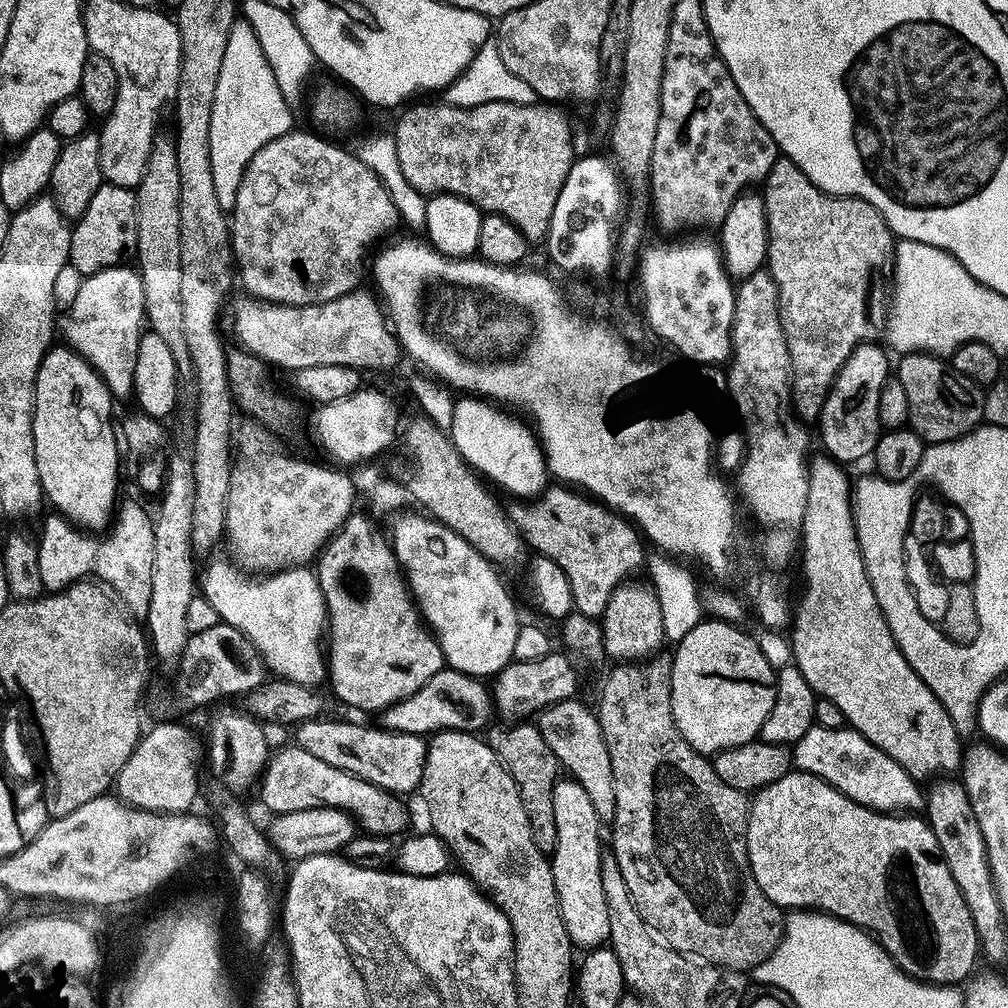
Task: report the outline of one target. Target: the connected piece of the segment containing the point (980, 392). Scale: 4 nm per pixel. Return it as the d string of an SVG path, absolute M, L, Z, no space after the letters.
M913 352L905 355L901 360L904 361L898 364L898 379L906 390L907 401L910 402L908 424L913 432L917 432L924 439L925 445L954 442L985 423L985 389L960 374L947 359L930 356L927 352Z

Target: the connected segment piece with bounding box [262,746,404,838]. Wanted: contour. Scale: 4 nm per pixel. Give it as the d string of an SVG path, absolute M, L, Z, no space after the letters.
M299 746L284 748L271 757L262 777L262 786L263 784L264 804L270 811L276 812L277 817L311 808L337 808L355 817L365 833L380 838L393 837L392 834L404 828L404 810L395 795L375 788L349 773L331 768Z

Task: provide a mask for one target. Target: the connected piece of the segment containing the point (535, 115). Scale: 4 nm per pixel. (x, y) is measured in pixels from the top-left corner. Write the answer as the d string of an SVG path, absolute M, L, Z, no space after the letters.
M447 102L440 105L419 104L412 106L417 108L409 107L409 112L394 129L398 162L402 166L402 174L406 174L406 182L410 182L410 186L426 198L461 196L478 206L481 212L509 220L529 242L547 241L554 206L558 206L566 178L570 178L570 170L578 159L576 147L572 145L574 127L556 109L559 107L545 106L540 102L494 102L477 108L455 108Z

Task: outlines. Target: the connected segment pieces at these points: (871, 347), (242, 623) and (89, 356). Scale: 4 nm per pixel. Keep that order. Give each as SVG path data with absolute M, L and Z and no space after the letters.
M879 343L863 344L850 354L846 366L838 374L826 406L818 421L820 436L824 439L824 448L829 457L841 466L856 464L859 460L875 457L876 447L882 435L879 418L879 403L883 388L888 384L894 372L894 364L888 361L886 353Z
M231 559L228 560L216 560L208 569L203 569L202 572L202 596L207 600L208 604L217 614L220 615L223 623L230 625L234 630L238 630L245 636L245 638L260 651L260 655L264 658L264 663L267 669L277 672L281 681L289 684L301 684L306 688L319 689L320 683L329 679L328 669L326 667L326 656L322 651L322 644L320 648L320 628L327 629L329 627L328 622L328 607L326 606L326 598L322 594L322 588L320 586L319 575L311 567L305 566L303 568L289 568L285 571L275 574L265 575L263 578L253 578L251 575L245 574Z
M126 267L110 268L96 276L87 277L76 304L70 308L72 321L68 324L69 341L67 340L67 343L72 351L80 355L101 376L117 401L131 401L136 391L134 370L138 370L138 346L144 337L148 318L143 278L135 267Z

